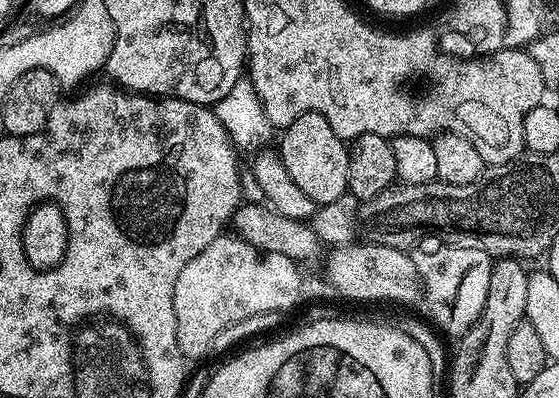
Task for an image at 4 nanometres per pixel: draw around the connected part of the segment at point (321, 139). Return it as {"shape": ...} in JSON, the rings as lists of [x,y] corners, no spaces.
{"shape":[[[301,115],[292,125],[282,130],[278,145],[277,156],[283,160],[285,171],[289,171],[289,179],[293,179],[293,183],[297,183],[297,187],[301,187],[301,191],[305,191],[305,195],[309,195],[309,199],[313,199],[316,206],[333,203],[333,199],[341,199],[341,195],[348,192],[348,146],[333,132],[333,127],[329,127],[322,115]]]}

